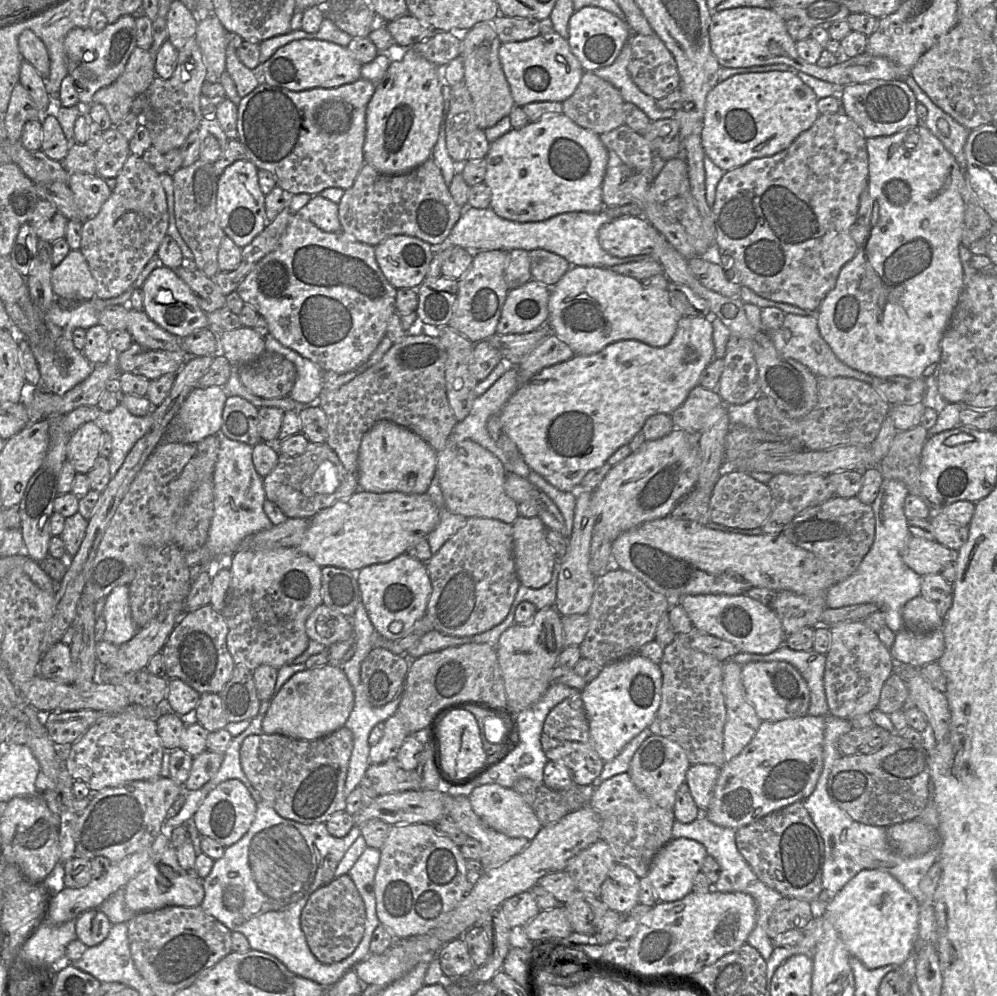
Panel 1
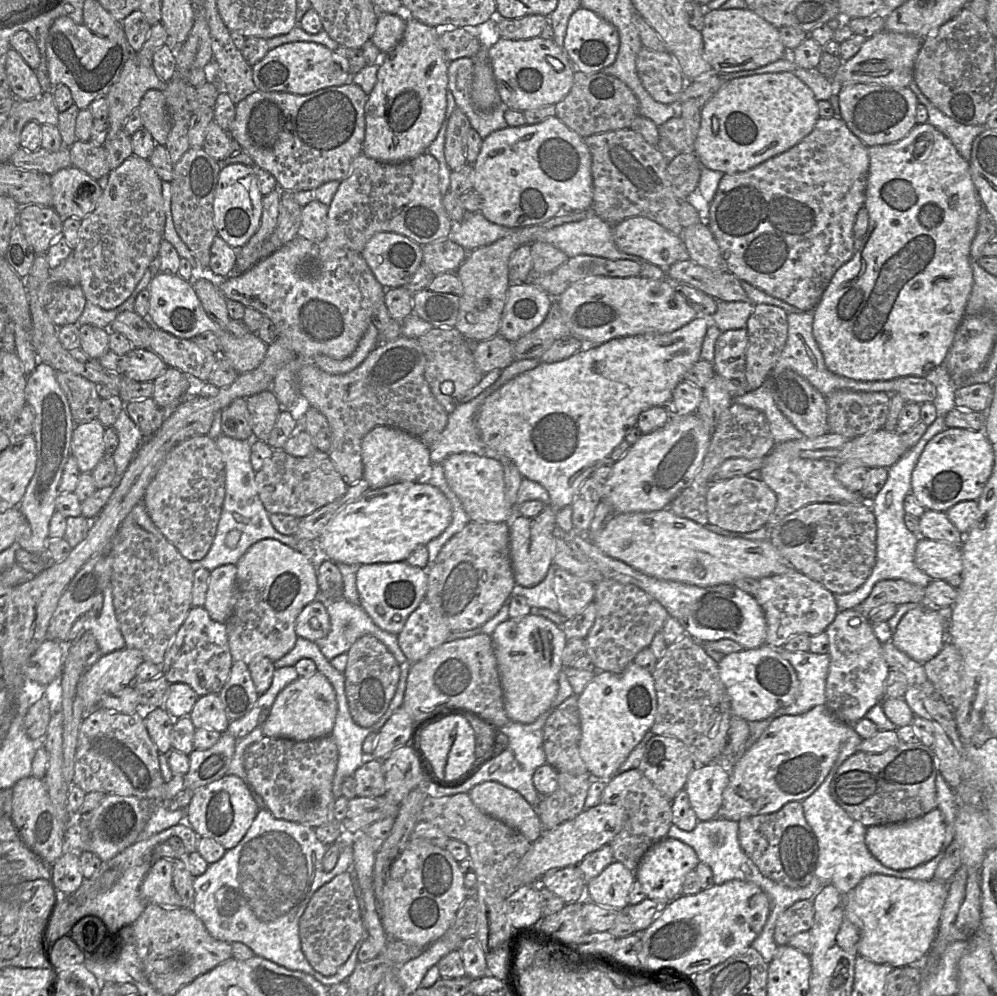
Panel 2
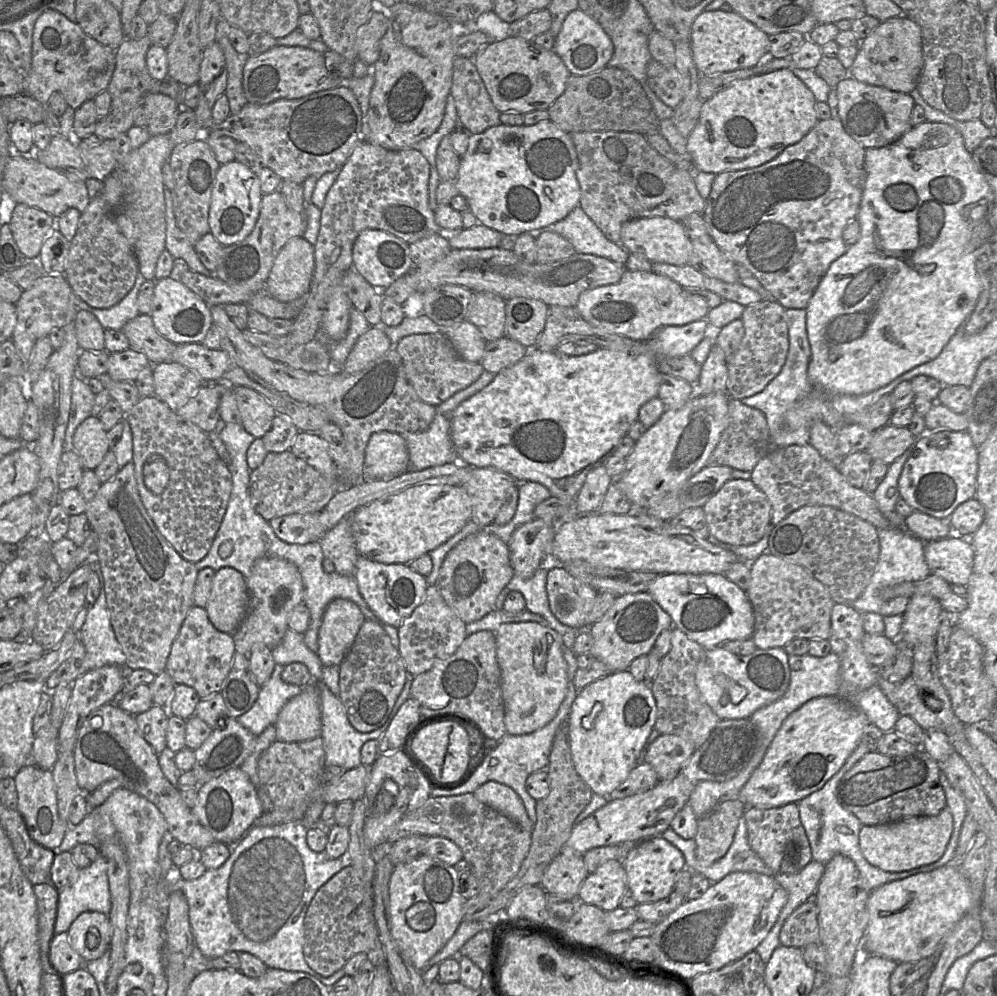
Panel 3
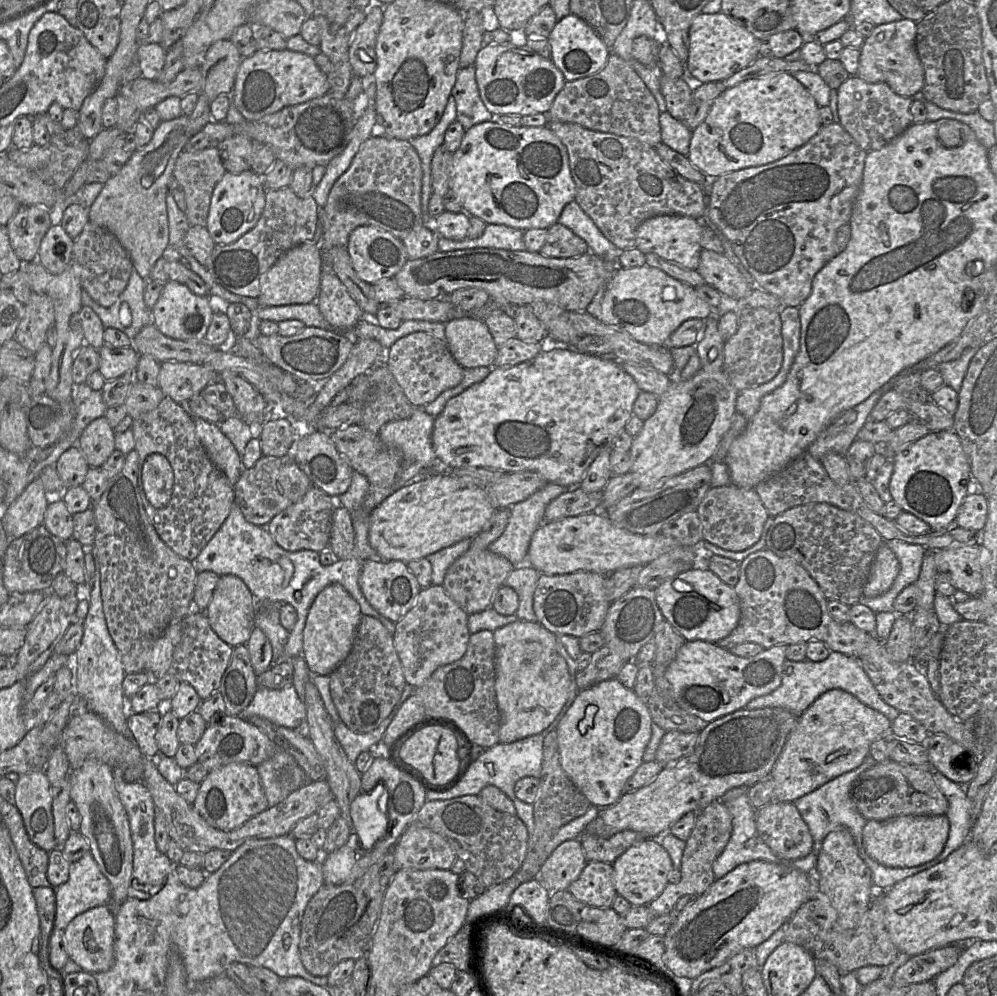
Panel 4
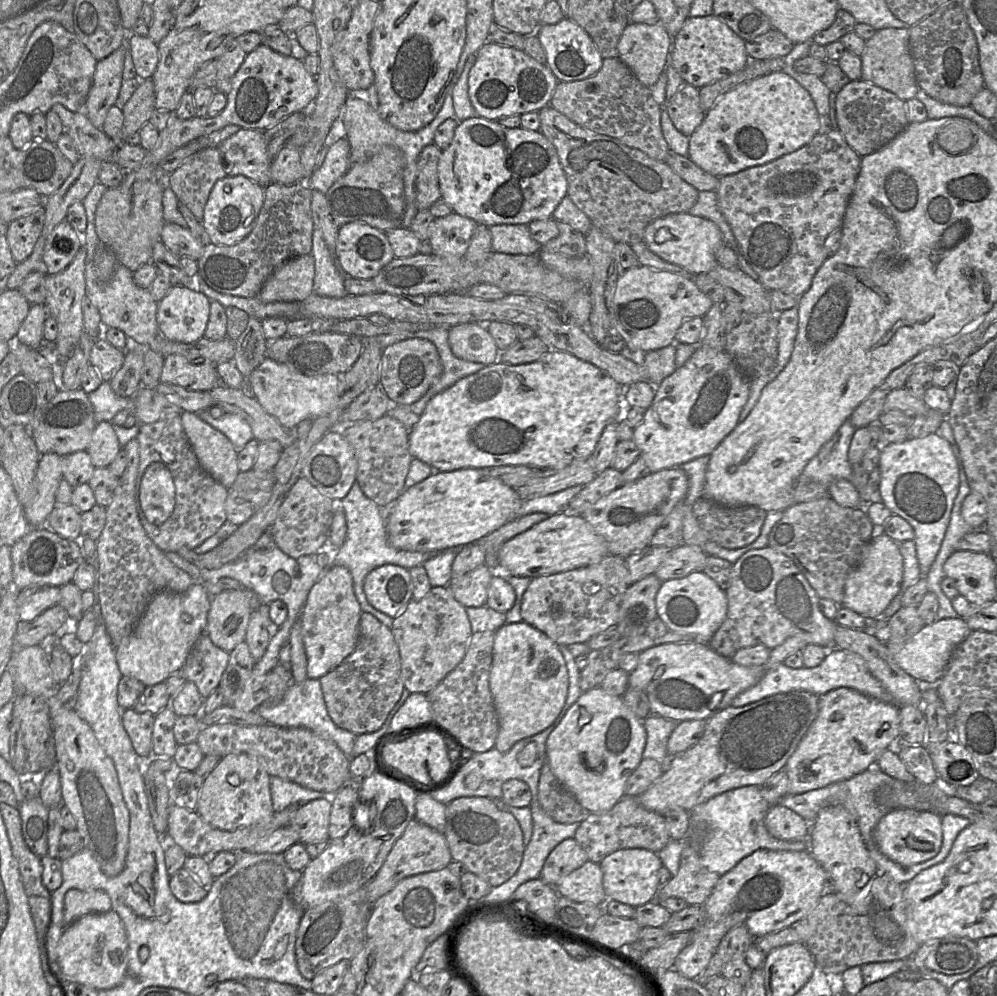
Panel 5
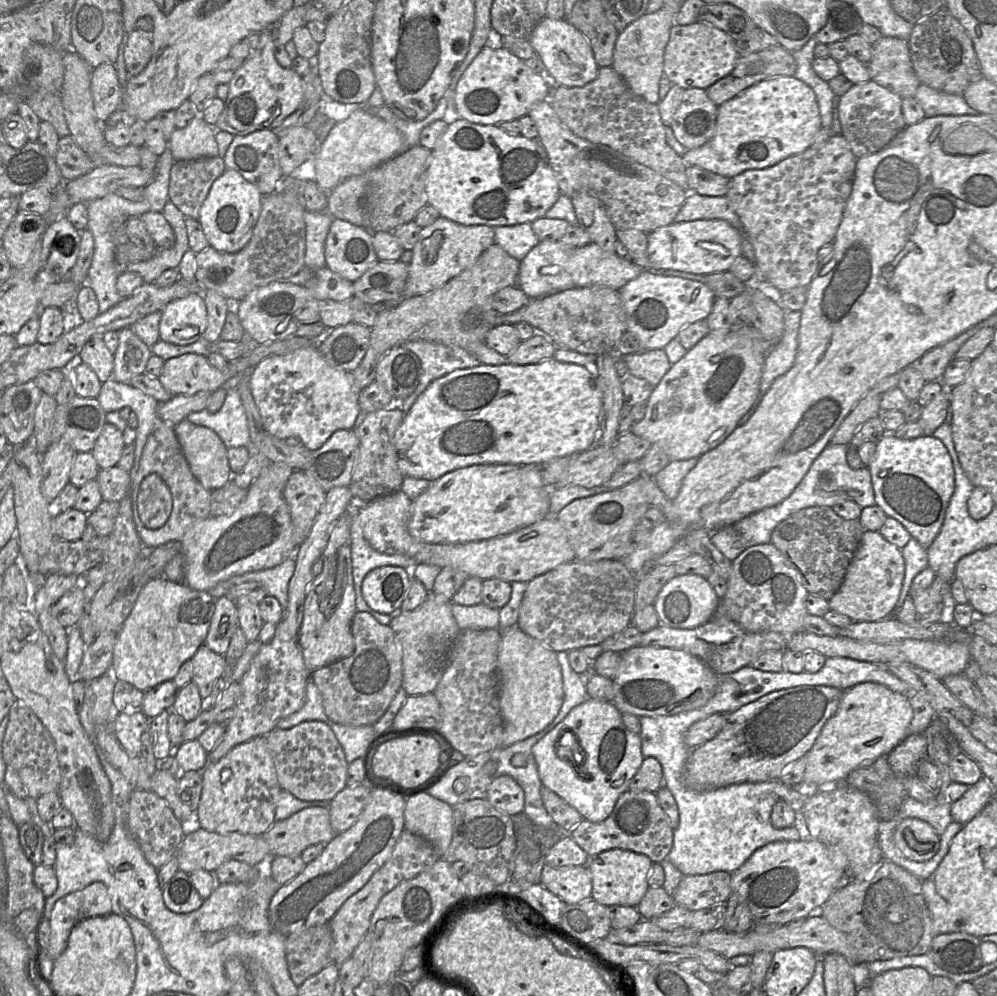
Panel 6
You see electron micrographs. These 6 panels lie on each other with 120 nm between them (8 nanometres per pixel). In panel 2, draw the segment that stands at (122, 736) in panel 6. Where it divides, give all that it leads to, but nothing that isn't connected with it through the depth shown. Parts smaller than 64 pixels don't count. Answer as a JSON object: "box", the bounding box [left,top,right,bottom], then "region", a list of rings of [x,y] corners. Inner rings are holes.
{"box":[144,707,177,754],"region":[[[164,707],[144,711],[144,720],[151,740],[161,754],[171,750],[171,731],[177,719],[172,717]]]}

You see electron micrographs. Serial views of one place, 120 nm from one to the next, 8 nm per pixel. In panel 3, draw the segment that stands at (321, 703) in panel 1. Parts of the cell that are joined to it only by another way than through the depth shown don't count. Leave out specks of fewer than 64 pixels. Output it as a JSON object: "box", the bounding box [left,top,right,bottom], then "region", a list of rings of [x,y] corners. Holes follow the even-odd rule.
{"box":[274,683,322,742],"region":[[[314,683],[305,686],[300,694],[289,700],[278,714],[274,724],[277,740],[283,742],[301,742],[321,736],[322,722],[320,698]]]}

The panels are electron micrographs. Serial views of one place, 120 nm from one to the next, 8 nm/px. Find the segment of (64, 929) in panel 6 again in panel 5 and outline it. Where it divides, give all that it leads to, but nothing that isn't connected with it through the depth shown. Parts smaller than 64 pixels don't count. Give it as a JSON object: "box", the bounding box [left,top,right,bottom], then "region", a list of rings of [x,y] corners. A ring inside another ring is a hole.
{"box":[63,889,111,927],"region":[[[70,889],[64,897],[63,927],[91,913],[106,913],[111,910],[111,900],[103,890],[80,891]]]}

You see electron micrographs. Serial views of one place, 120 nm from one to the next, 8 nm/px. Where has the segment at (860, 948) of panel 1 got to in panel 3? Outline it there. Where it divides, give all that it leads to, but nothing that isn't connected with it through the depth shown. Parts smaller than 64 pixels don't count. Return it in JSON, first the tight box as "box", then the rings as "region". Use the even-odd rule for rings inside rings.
{"box":[862,863,972,963],"region":[[[959,863],[885,883],[870,892],[862,950],[898,963],[931,957],[940,941],[972,908],[972,894]]]}

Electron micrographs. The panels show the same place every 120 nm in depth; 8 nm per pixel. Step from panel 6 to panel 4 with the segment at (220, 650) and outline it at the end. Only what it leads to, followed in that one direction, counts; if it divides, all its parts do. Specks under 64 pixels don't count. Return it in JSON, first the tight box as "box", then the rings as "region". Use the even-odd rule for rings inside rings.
{"box":[205,574,256,648],"region":[[[231,574],[220,575],[205,613],[213,631],[234,648],[246,644],[255,626],[256,605],[254,597],[242,579]]]}

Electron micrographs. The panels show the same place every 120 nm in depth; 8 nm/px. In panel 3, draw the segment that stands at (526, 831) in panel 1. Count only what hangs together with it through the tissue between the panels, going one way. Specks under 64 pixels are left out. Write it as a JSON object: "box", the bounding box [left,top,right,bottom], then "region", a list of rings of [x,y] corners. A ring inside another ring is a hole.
{"box":[473,781,534,832],"region":[[[487,781],[479,786],[473,795],[478,801],[504,814],[526,831],[532,832],[534,824],[529,819],[523,802],[509,786]]]}

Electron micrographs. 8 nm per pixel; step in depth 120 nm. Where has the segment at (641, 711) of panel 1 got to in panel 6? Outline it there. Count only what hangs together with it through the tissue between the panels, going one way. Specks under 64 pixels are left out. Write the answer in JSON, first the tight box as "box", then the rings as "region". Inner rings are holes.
{"box":[531,698,644,823],"region":[[[592,698],[575,706],[564,720],[533,745],[531,751],[542,786],[575,808],[583,819],[594,823],[604,821],[610,815],[644,759],[640,735],[626,728],[622,714],[611,702]],[[565,731],[575,736],[574,742],[571,740],[574,755],[569,758],[561,754],[564,750],[560,740]]]}

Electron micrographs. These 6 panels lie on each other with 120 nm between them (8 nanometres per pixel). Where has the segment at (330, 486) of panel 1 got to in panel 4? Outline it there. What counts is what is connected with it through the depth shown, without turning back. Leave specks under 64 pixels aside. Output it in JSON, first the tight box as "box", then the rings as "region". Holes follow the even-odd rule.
{"box":[234,454,311,525],"region":[[[292,454],[261,456],[253,467],[242,469],[234,485],[234,502],[249,523],[266,525],[276,514],[297,502],[311,486],[311,480],[299,468]]]}

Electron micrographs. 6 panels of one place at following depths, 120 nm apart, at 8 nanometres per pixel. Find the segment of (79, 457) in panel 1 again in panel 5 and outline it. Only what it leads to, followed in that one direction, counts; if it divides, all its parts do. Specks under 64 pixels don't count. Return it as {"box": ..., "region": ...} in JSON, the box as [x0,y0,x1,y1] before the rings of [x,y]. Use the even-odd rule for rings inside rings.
{"box":[87,421,122,468],"region":[[[109,421],[96,424],[87,452],[95,468],[107,468],[122,449],[114,425]]]}

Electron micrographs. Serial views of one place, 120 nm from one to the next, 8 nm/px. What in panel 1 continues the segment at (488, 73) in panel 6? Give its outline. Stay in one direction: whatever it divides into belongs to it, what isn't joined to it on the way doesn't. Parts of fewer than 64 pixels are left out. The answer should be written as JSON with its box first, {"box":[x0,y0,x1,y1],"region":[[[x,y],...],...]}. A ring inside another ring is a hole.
{"box":[499,31,584,107],"region":[[[555,31],[528,40],[501,43],[499,59],[514,102],[519,107],[533,102],[562,103],[574,93],[584,73],[571,52],[568,39]]]}

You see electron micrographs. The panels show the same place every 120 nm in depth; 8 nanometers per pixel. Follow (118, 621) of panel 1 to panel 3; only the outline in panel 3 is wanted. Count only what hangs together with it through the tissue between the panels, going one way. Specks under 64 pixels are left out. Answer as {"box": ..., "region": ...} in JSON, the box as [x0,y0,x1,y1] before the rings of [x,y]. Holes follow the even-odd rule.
{"box":[79,564,126,671],"region":[[[94,564],[99,580],[100,594],[89,608],[85,623],[79,631],[79,638],[86,650],[88,671],[105,665],[116,665],[126,670],[126,656],[111,625],[103,574]]]}

